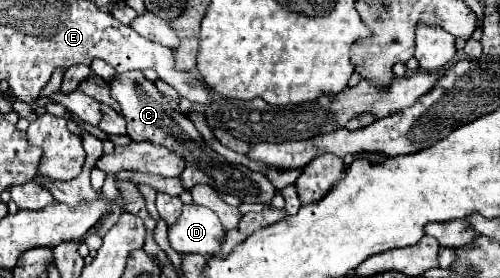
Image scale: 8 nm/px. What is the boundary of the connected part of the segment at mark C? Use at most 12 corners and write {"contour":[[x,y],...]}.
{"contour":[[141,70],[115,74],[111,96],[135,142],[185,160],[185,188],[207,184],[271,204],[265,174],[229,164]]}

